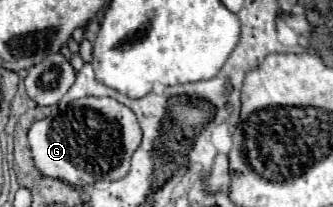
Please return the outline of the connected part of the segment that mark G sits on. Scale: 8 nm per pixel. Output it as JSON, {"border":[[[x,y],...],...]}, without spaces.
{"border":[[[83,97],[83,99],[71,101],[67,105],[67,109],[59,111],[55,117],[51,115],[51,117],[35,121],[29,127],[27,139],[29,139],[29,149],[31,149],[31,157],[35,161],[35,167],[39,169],[39,173],[43,177],[61,179],[69,185],[81,187],[81,185],[91,185],[103,177],[107,177],[107,181],[117,181],[117,179],[125,177],[129,171],[131,153],[141,143],[141,129],[139,129],[135,113],[129,107],[125,107],[123,103],[119,103],[117,99]]]}

